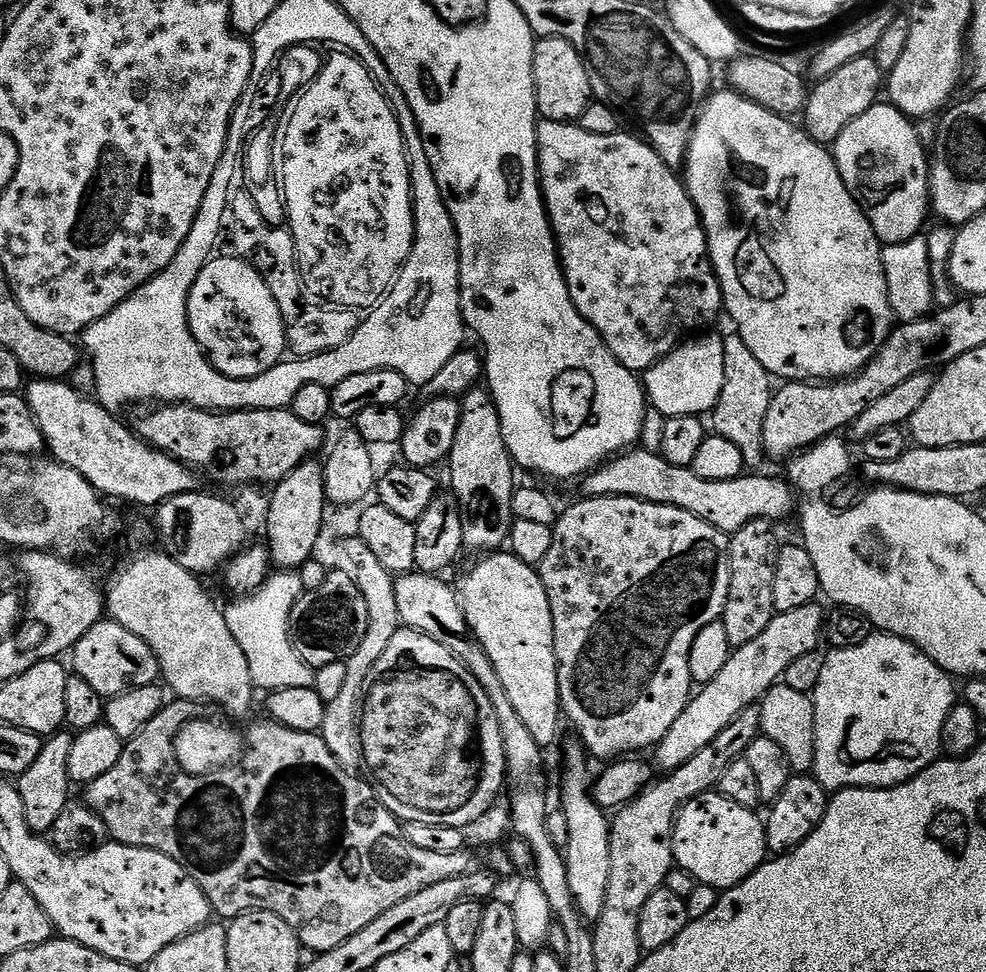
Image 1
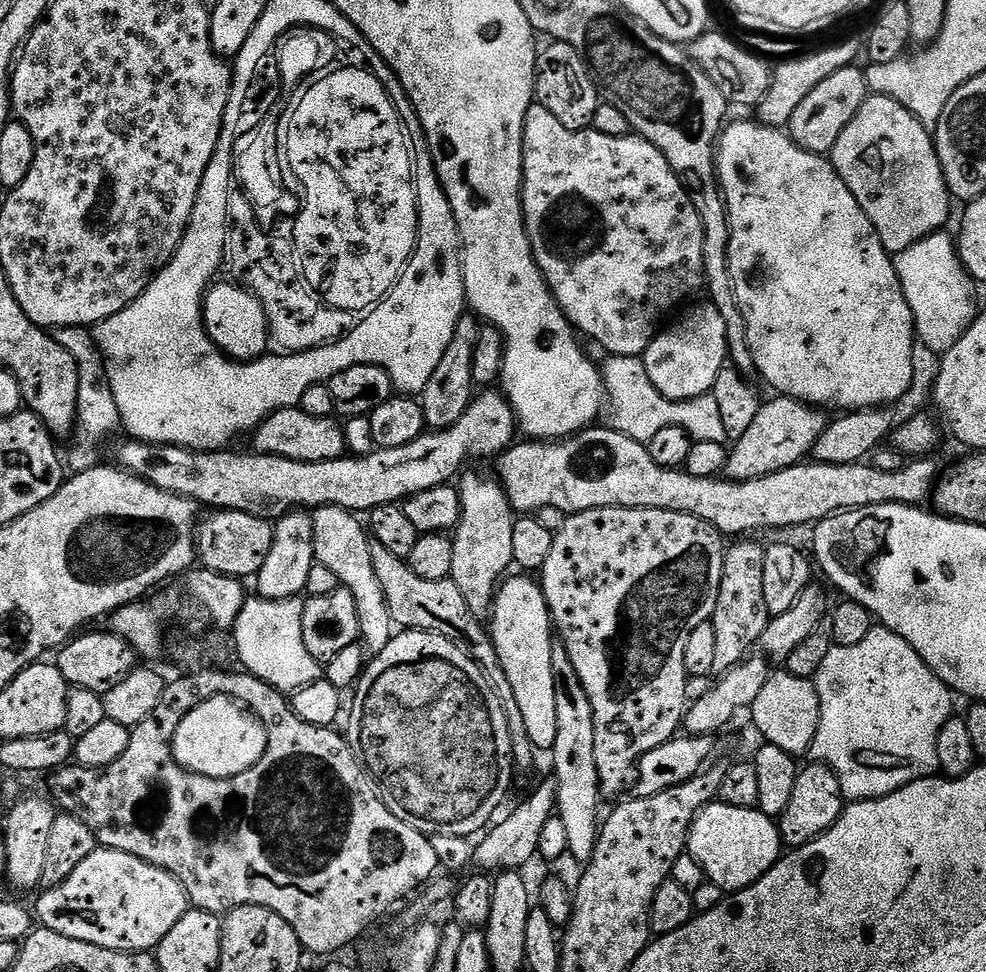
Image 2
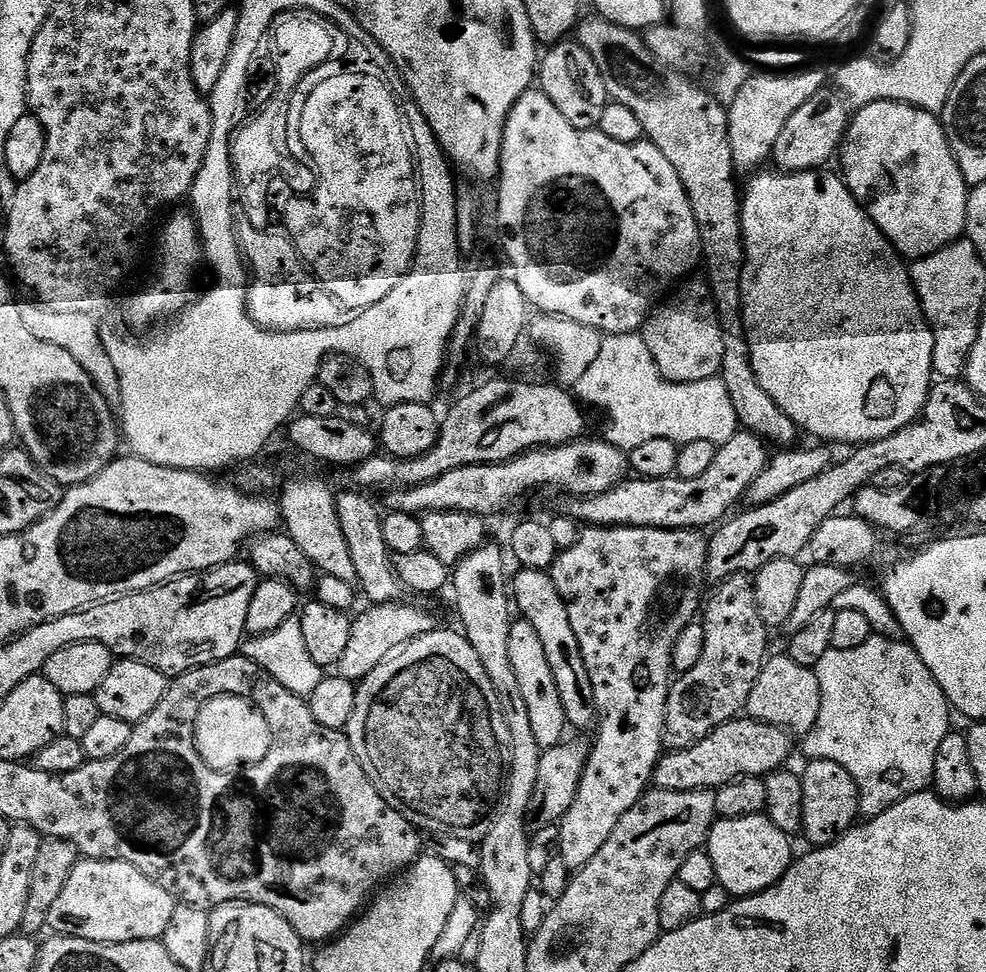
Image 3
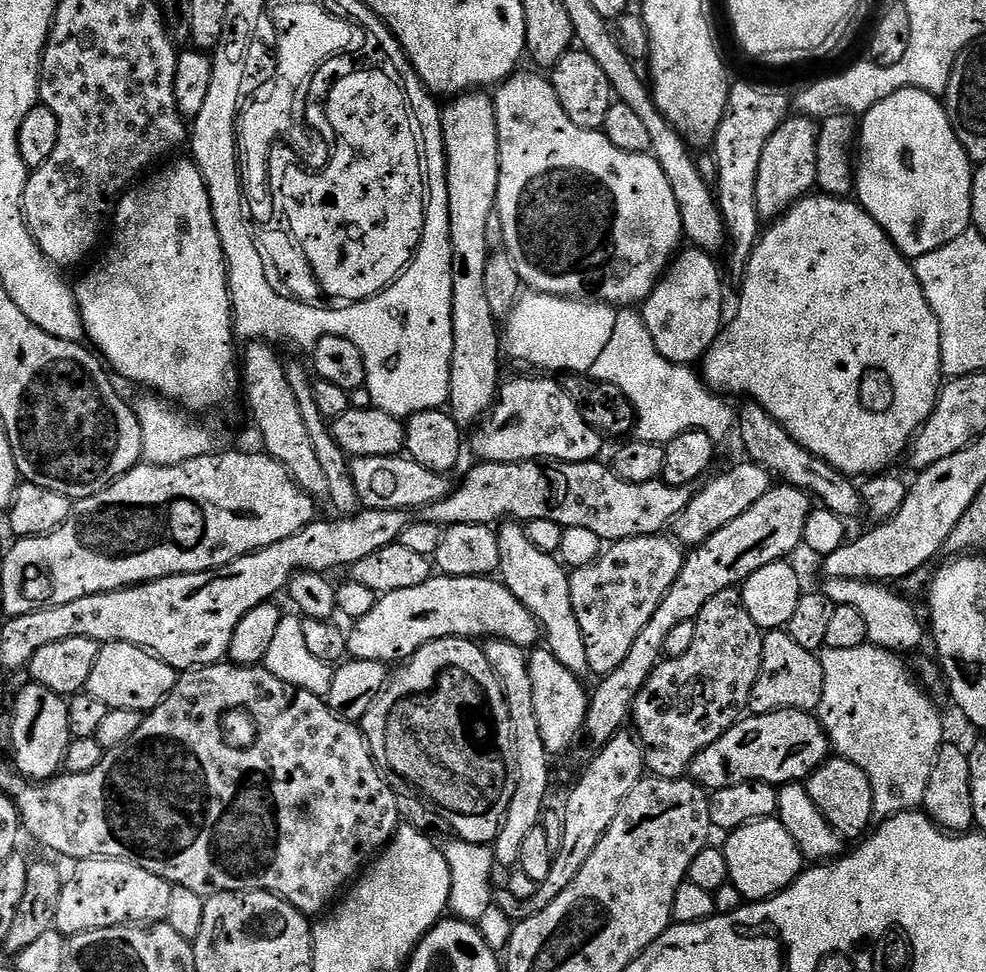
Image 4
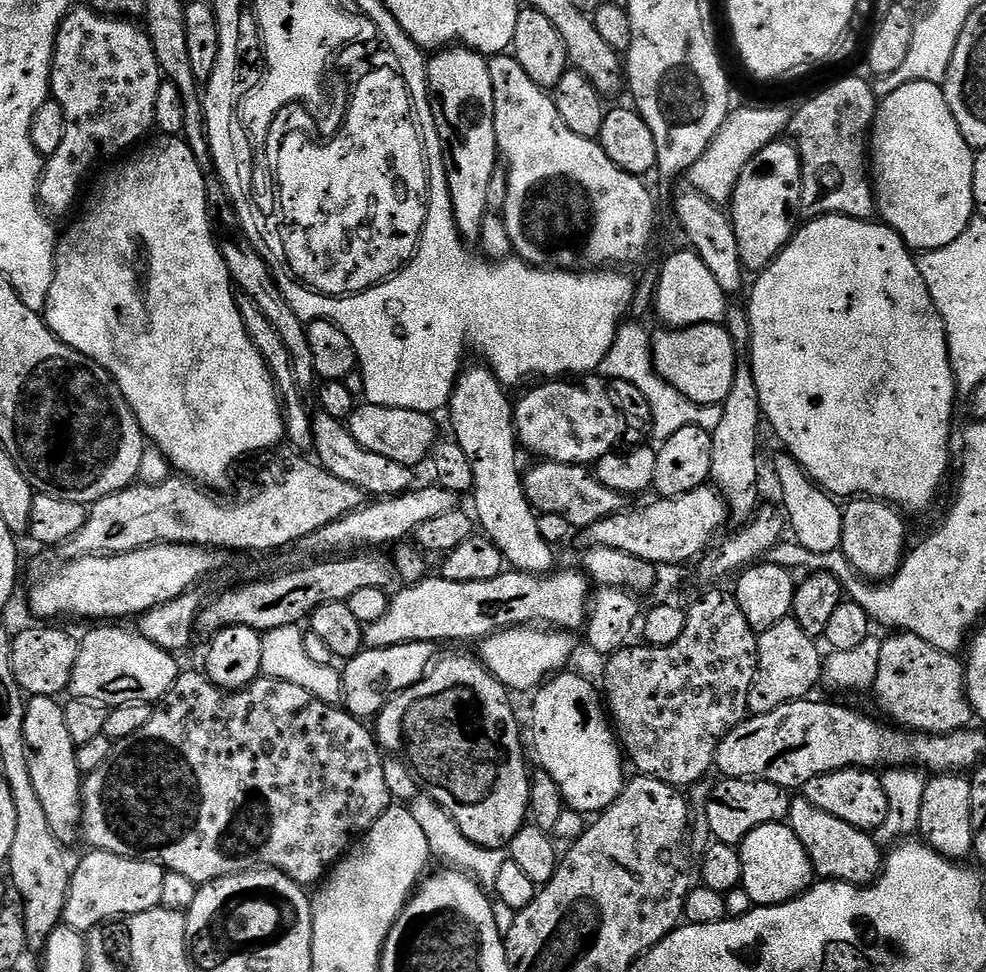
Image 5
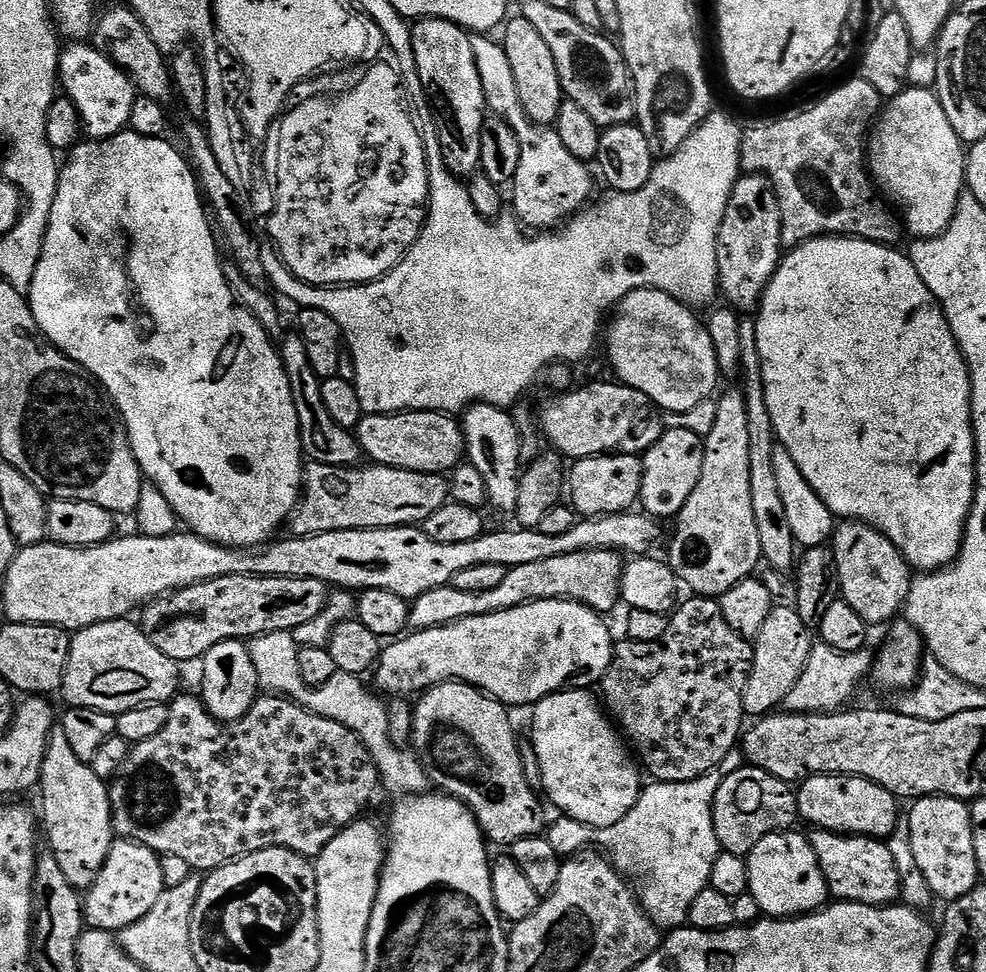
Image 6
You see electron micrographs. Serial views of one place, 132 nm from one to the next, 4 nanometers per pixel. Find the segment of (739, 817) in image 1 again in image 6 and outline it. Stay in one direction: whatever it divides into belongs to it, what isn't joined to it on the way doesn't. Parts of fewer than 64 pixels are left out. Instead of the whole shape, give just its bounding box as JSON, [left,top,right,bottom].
[746,830,830,917]

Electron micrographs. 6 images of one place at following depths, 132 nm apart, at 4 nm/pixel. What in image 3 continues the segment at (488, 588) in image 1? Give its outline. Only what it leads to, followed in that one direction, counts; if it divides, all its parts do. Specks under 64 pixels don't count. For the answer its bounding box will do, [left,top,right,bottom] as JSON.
[510,618,566,750]

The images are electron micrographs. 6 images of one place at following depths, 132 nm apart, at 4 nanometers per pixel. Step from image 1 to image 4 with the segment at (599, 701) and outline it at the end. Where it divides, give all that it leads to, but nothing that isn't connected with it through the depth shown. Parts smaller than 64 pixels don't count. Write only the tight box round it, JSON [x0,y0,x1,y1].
[498,534,685,922]

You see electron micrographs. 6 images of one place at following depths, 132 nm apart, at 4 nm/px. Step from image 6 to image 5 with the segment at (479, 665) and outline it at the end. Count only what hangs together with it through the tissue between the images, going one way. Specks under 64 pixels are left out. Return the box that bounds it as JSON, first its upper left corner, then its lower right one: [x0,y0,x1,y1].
[340,626,576,721]

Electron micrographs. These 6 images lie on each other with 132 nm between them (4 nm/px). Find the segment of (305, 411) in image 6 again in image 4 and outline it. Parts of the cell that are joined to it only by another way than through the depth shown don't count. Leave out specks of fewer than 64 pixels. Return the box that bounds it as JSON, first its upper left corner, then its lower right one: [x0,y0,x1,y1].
[351,454,450,513]

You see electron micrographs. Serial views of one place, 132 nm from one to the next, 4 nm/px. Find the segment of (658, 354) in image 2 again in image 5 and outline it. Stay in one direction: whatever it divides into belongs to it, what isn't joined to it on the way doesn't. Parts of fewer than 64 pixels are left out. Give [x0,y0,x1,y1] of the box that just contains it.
[656,250,730,328]

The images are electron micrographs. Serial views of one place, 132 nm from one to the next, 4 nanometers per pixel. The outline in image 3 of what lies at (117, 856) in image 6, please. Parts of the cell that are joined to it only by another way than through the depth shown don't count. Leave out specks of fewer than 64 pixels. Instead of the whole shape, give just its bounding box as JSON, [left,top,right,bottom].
[47,858,177,942]

